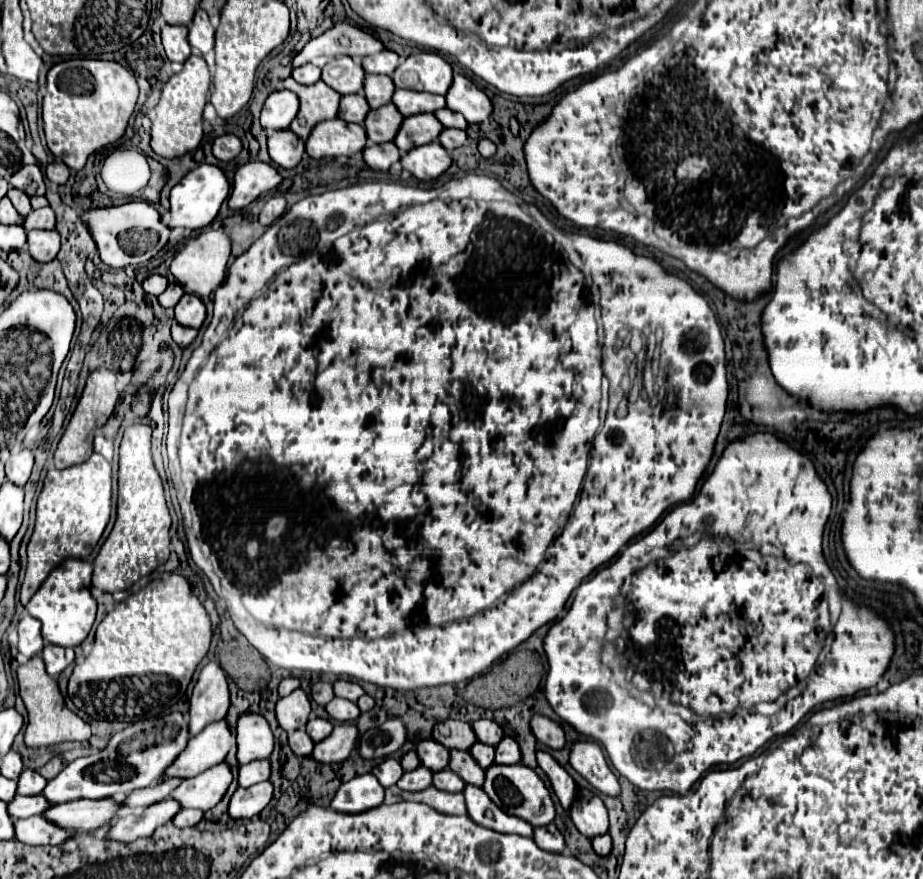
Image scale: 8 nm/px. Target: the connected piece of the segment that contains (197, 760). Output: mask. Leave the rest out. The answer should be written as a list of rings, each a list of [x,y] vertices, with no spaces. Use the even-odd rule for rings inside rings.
[[[216,721],[208,725],[202,733],[192,737],[186,745],[186,749],[180,753],[180,757],[174,759],[174,765],[166,769],[164,779],[170,777],[194,777],[202,771],[218,765],[224,761],[232,745],[232,733],[226,725],[226,721]]]

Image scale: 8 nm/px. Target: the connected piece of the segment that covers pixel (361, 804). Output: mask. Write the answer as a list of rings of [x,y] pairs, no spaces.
[[[366,773],[340,785],[332,799],[332,809],[342,813],[362,813],[366,809],[382,805],[382,801],[384,787],[372,773]]]

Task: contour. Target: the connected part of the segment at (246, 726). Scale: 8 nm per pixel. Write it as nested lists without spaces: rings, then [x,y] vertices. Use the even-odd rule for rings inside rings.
[[[242,713],[236,721],[236,745],[236,759],[240,765],[254,759],[268,759],[274,747],[268,721],[258,713]]]

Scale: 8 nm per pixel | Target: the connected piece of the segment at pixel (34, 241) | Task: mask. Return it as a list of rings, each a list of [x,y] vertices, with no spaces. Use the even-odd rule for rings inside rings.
[[[28,231],[28,247],[30,247],[30,255],[40,261],[40,263],[48,263],[52,259],[56,259],[58,251],[60,251],[60,235],[58,231]]]

